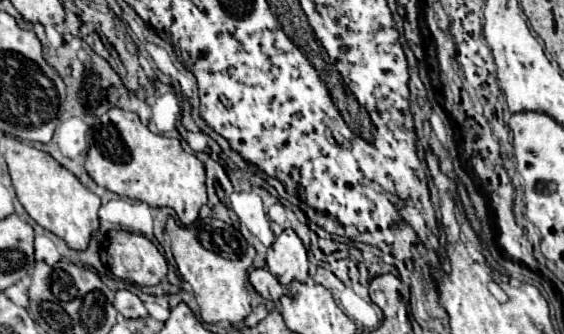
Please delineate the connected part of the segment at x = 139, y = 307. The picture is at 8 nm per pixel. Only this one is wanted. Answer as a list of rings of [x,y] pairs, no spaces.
[[[117,290],[115,308],[125,318],[145,318],[147,316],[147,310],[145,310],[143,302],[137,298],[137,294],[133,294],[129,290]]]

